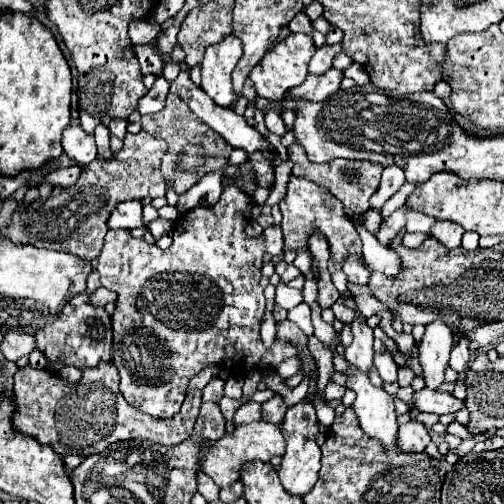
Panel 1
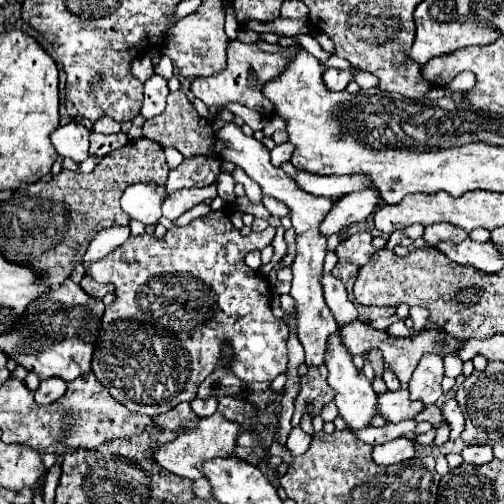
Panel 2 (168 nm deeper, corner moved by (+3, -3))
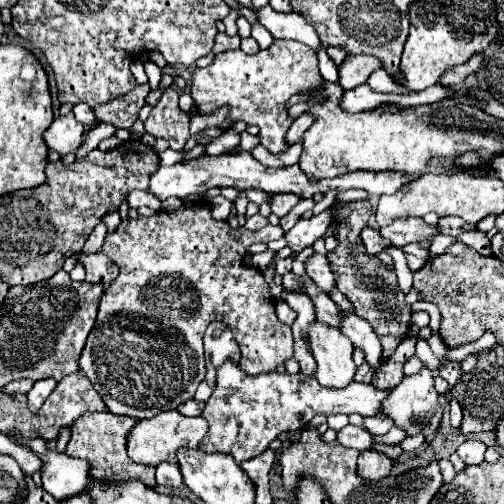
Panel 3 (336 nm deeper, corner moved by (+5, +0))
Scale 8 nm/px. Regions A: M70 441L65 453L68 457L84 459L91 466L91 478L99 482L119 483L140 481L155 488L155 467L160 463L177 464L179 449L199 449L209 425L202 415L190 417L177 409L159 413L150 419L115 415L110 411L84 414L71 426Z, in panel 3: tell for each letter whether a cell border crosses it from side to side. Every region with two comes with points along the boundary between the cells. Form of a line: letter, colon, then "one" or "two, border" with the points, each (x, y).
A: two, border (139, 420), (127, 434), (127, 455), (136, 462), (150, 465), (154, 468)

